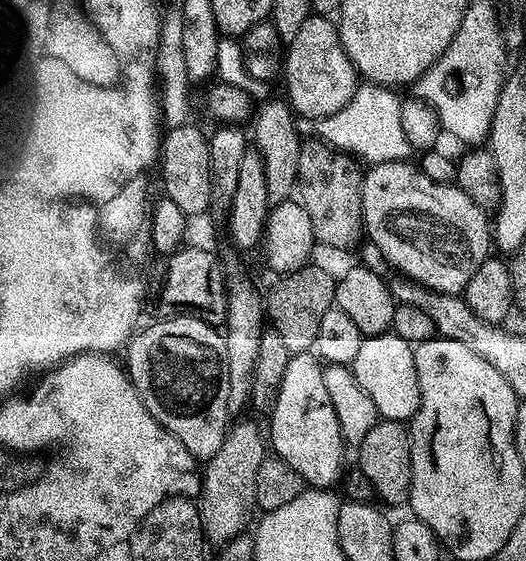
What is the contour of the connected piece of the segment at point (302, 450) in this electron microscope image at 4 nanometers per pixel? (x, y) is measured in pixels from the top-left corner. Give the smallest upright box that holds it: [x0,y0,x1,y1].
[267,352,347,488]

